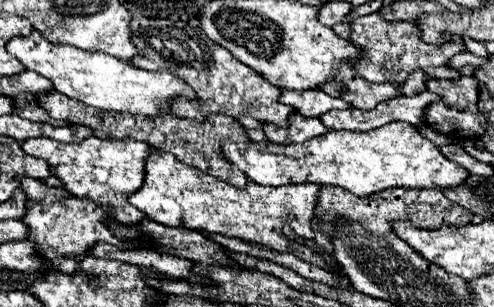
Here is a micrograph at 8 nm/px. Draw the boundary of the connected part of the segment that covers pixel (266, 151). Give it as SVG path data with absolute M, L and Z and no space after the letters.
M390 122L376 130L330 130L322 136L310 138L302 144L276 144L276 142L222 142L222 156L238 166L252 182L262 186L284 184L332 184L340 186L354 196L370 196L374 192L406 186L406 188L448 188L460 186L468 178L468 172L444 158L440 150L408 122Z

